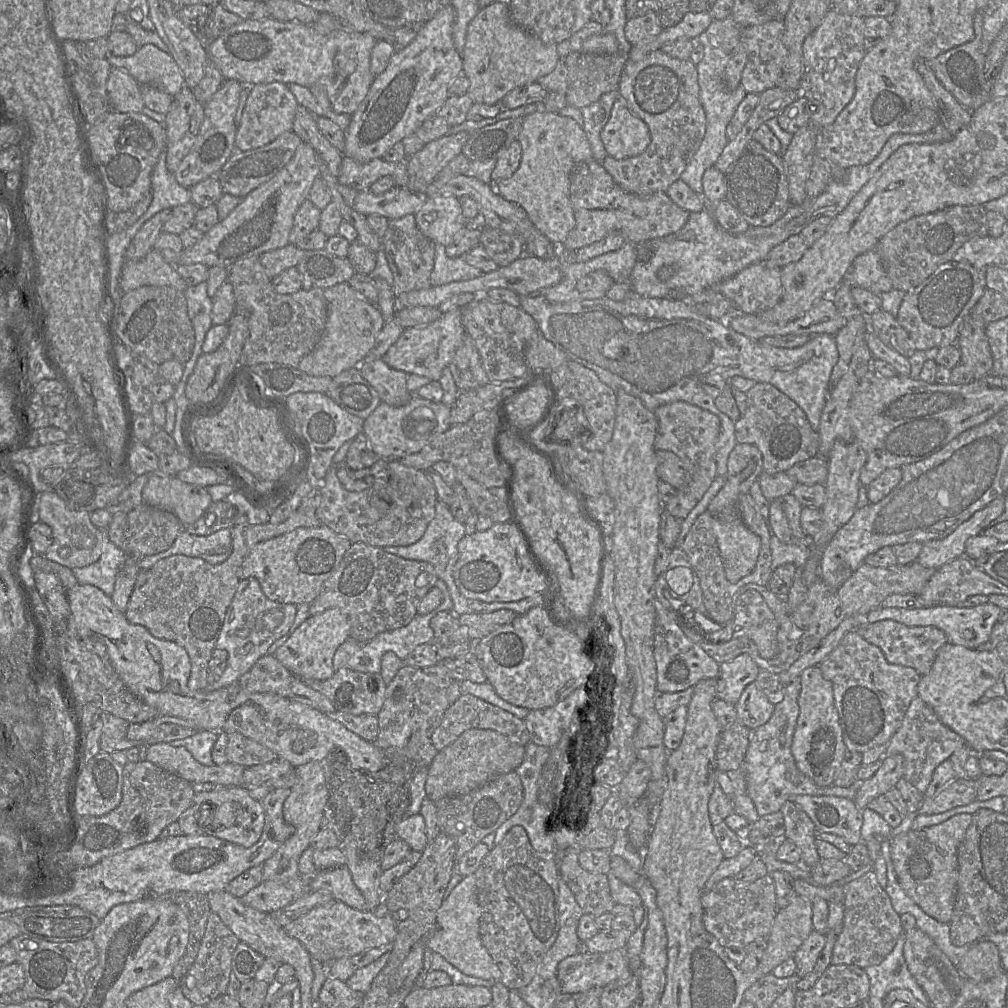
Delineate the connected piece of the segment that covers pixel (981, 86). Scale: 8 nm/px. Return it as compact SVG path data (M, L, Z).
M979 11L973 18L974 37L971 41L947 50L934 59L924 60L938 81L971 112L992 98L993 83L986 79L984 72L986 54L981 52L982 26L983 11Z

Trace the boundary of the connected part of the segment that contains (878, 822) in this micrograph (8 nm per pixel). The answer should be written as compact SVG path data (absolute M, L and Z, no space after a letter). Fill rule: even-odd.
M868 807L862 810L862 817L861 842L867 846L874 865L881 854L881 844L890 838L892 828L880 814Z

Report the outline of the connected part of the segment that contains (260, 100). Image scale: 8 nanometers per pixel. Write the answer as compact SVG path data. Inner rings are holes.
M271 82L251 87L235 137L235 150L247 151L262 147L284 132L293 131L299 104L285 83Z

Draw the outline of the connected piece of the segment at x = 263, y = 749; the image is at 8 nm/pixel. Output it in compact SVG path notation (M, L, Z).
M239 732L228 734L227 759L244 767L274 761L278 755L261 743Z

